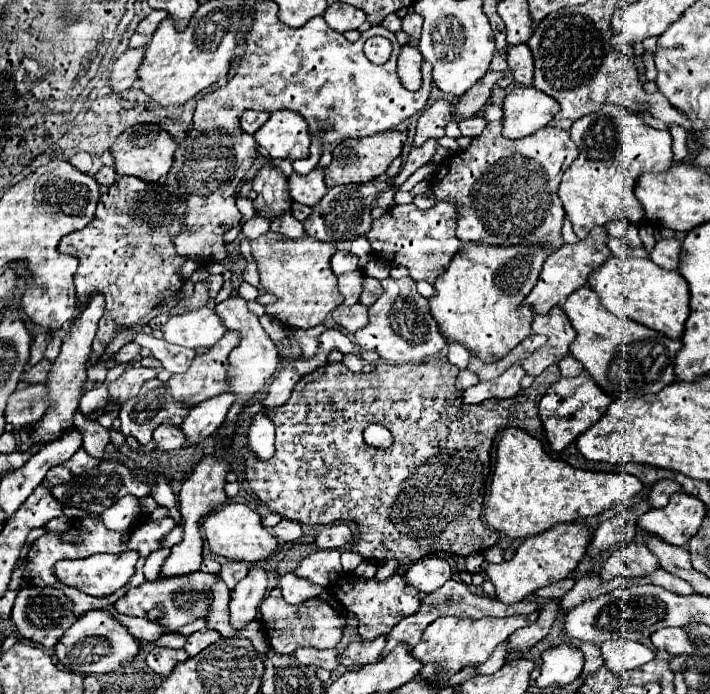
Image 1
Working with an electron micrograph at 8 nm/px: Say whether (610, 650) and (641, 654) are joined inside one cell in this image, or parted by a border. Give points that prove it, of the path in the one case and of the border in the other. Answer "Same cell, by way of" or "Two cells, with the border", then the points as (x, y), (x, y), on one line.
Same cell, by way of (625, 655)

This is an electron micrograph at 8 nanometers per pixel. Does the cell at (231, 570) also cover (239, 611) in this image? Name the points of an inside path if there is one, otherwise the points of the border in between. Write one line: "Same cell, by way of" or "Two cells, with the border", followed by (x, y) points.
Two cells, with the border (230, 591), (234, 590), (234, 587), (236, 587), (236, 585), (244, 577), (248, 576), (250, 565)

